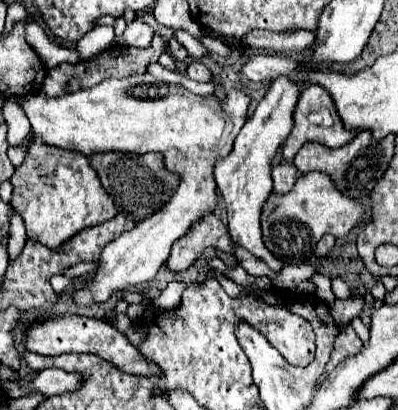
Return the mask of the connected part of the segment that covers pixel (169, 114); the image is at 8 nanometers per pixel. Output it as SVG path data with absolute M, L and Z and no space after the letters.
M149 73L131 75L127 79L107 79L91 89L61 97L33 93L17 99L31 121L35 139L45 145L79 151L87 157L105 151L157 151L163 153L165 167L181 177L177 191L163 209L153 217L143 219L103 249L95 277L75 293L77 305L103 303L113 291L149 283L167 261L171 245L197 223L197 217L203 217L203 213L211 213L217 207L213 165L217 159L231 153L239 129L247 121L249 101L251 99L243 91L231 89L225 103L219 103L215 95L199 97L181 85L157 81Z

